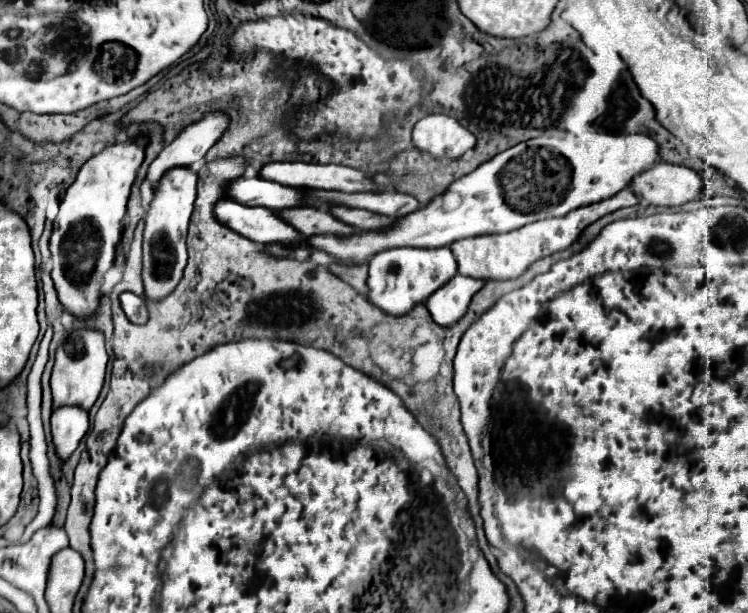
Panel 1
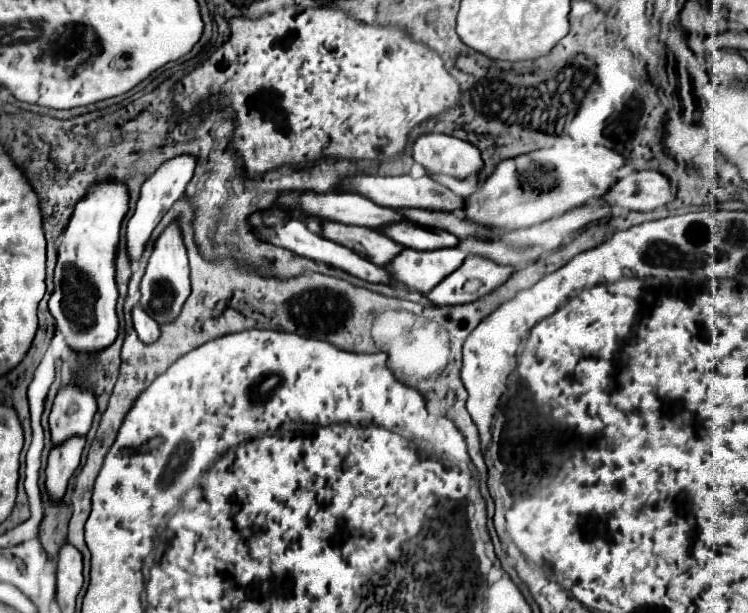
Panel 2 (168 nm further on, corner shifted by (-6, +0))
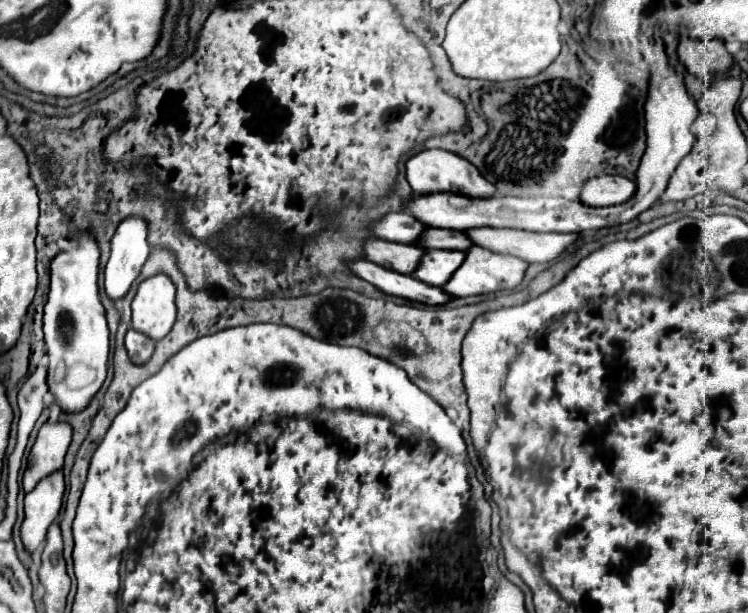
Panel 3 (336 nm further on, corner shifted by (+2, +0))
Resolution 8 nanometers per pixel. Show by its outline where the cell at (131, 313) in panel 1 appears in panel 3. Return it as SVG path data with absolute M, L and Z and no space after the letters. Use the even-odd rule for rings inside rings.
M130 332L126 334L126 350L128 350L128 356L134 364L146 364L154 352L154 342L148 340L146 336L140 336L140 332Z

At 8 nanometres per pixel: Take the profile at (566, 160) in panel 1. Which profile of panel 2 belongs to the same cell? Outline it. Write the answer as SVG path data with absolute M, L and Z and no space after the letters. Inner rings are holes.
M578 146L578 148L540 148L540 150L532 150L528 154L520 154L508 160L502 160L494 172L482 182L480 190L476 190L474 194L470 194L464 200L464 214L468 220L472 220L478 226L484 228L496 228L496 230L520 230L520 228L528 228L552 218L562 216L564 212L586 204L590 198L602 198L614 180L614 172L620 170L626 162L624 162L624 154L616 152L612 148L606 146Z

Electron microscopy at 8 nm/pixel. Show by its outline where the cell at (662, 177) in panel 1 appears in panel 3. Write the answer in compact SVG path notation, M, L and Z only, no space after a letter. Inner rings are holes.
M598 176L584 182L580 200L586 206L614 206L622 204L636 192L636 184L622 176Z

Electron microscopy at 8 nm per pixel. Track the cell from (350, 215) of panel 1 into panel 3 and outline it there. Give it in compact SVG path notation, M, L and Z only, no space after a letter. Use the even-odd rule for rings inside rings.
M430 228L428 236L424 236L424 244L418 244L426 250L430 248L444 248L444 250L468 250L472 246L472 240L466 232L458 230L442 230L442 228Z

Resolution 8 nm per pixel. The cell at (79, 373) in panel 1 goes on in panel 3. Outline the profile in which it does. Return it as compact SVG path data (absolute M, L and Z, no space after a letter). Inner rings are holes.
M46 422L40 428L38 438L28 456L28 468L22 478L22 488L26 494L32 492L42 478L62 468L70 440L72 440L72 428L66 422L56 424Z

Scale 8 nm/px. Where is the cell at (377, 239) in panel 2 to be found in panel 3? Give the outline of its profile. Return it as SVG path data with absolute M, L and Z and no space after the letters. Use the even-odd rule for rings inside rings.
M370 238L366 240L364 246L366 246L368 260L400 274L412 274L418 268L420 258L424 256L424 248L392 244L380 238Z

